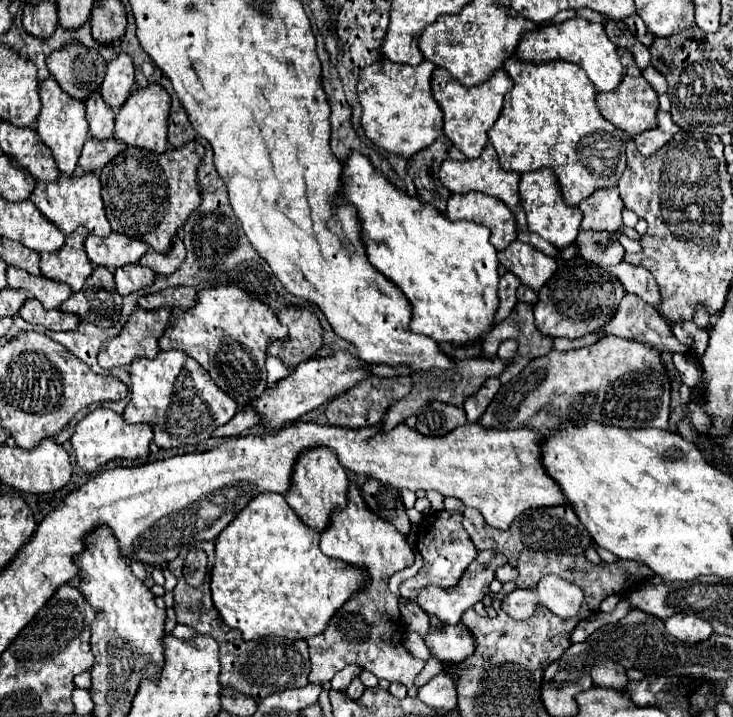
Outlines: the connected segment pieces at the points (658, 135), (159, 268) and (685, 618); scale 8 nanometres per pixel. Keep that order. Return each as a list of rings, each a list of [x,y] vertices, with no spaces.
[[[658,112],[658,128],[646,130],[646,132],[634,136],[634,142],[636,142],[636,148],[640,154],[650,156],[656,150],[660,150],[664,144],[668,144],[676,132],[680,132],[680,128],[672,122],[670,114]]]
[[[174,236],[172,240],[172,246],[166,254],[156,254],[154,250],[150,250],[148,254],[144,254],[144,258],[140,258],[140,266],[144,268],[150,268],[152,272],[156,274],[162,274],[162,276],[170,276],[172,272],[178,270],[178,266],[184,262],[186,258],[186,250],[184,250],[184,242]]]
[[[674,614],[664,622],[664,626],[666,626],[668,634],[672,634],[680,642],[688,642],[688,644],[702,642],[702,640],[710,638],[710,634],[712,634],[710,622],[706,622],[698,616],[692,616],[692,614]]]

